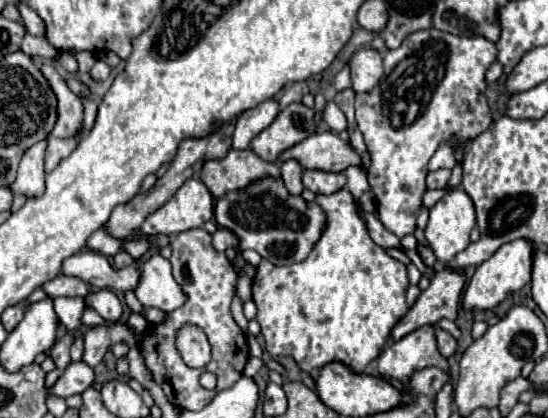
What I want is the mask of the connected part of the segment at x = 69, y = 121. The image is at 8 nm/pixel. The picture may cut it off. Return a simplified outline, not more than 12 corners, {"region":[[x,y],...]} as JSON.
{"region":[[54,66],[40,70],[58,96],[58,122],[50,136],[76,136],[82,100]]}

